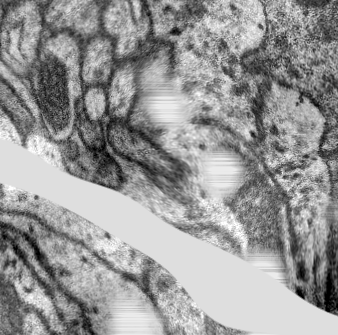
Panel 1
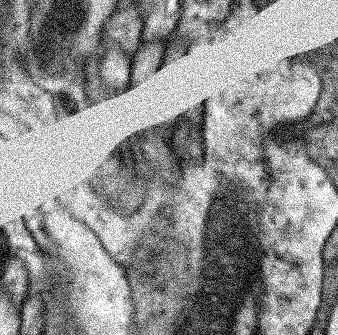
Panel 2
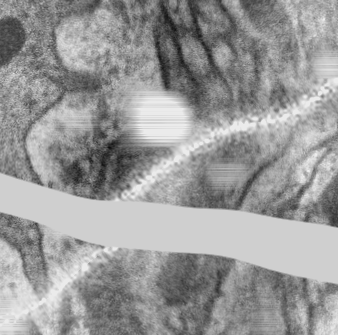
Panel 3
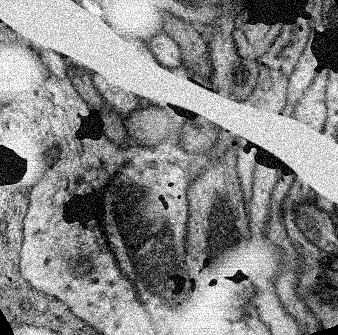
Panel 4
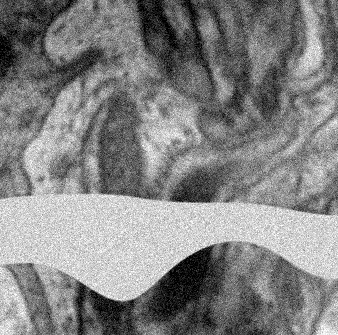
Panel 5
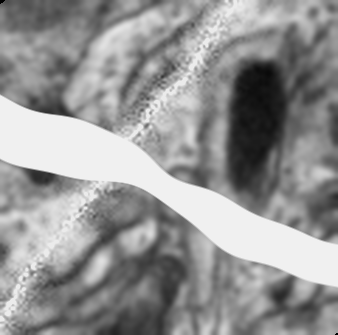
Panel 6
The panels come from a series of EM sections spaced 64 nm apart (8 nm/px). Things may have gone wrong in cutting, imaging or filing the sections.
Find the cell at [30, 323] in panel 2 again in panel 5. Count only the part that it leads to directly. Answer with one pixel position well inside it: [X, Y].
[298, 297]

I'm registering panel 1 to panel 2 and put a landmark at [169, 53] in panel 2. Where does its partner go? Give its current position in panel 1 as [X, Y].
[151, 52]

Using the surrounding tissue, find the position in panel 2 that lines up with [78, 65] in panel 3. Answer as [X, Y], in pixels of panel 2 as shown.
[294, 107]

